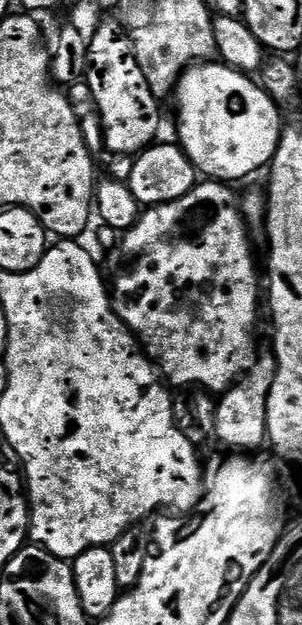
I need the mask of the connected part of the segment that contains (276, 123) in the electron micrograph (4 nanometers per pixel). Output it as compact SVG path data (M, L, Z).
M205 61L188 68L176 82L174 100L176 115L180 118L178 142L190 157L197 172L212 181L244 179L256 170L267 168L280 144L282 112L272 96L256 83L251 74L236 71L223 61Z

